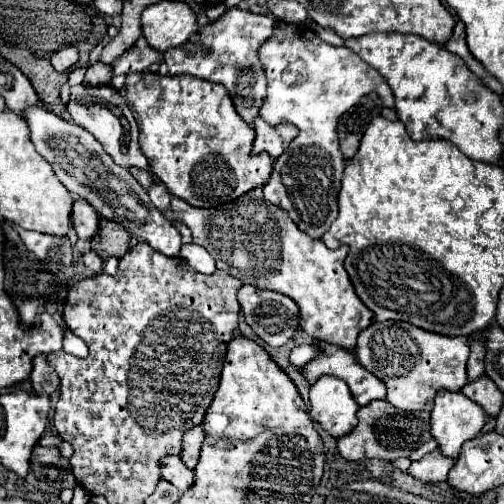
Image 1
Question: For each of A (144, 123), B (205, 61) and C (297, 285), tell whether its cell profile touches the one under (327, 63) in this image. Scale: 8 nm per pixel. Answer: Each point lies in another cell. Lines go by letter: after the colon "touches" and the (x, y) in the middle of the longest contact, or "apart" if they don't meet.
A: touches (270, 174)
B: touches (264, 68)
C: touches (289, 217)

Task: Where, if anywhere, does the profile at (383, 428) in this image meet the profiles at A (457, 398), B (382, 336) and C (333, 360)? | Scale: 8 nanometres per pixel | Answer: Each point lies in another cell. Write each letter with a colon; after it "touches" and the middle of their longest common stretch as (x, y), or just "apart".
A: touches (429, 426)
B: touches (405, 410)
C: touches (371, 401)

